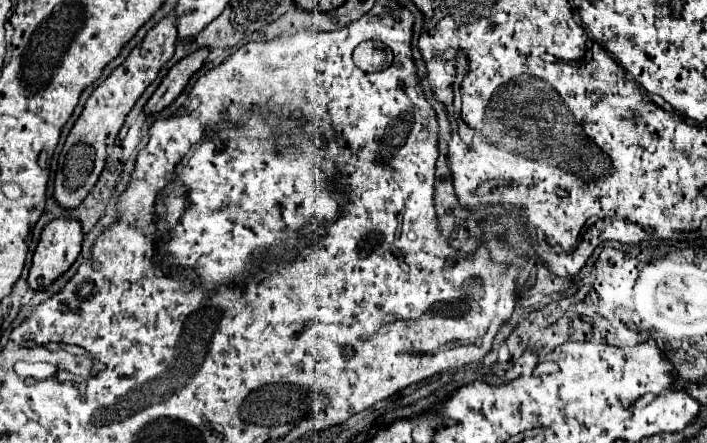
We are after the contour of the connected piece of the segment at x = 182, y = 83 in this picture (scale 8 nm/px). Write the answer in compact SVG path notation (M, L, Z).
M199 50L199 52L193 52L193 54L185 56L183 60L179 60L169 70L169 74L163 78L163 82L159 84L155 94L149 98L149 102L145 106L145 114L159 112L165 106L169 106L183 92L183 88L187 86L189 78L205 64L207 56L209 56L209 50Z

